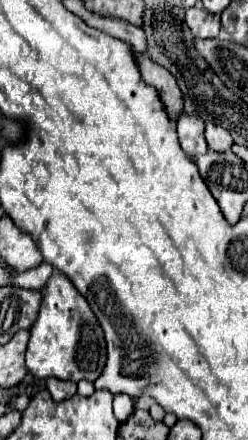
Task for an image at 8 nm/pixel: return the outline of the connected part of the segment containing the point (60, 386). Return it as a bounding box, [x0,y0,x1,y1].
[46,378,76,402]

